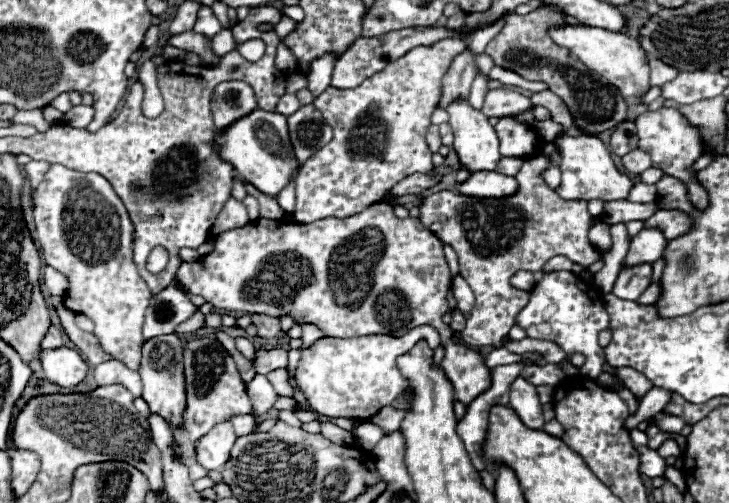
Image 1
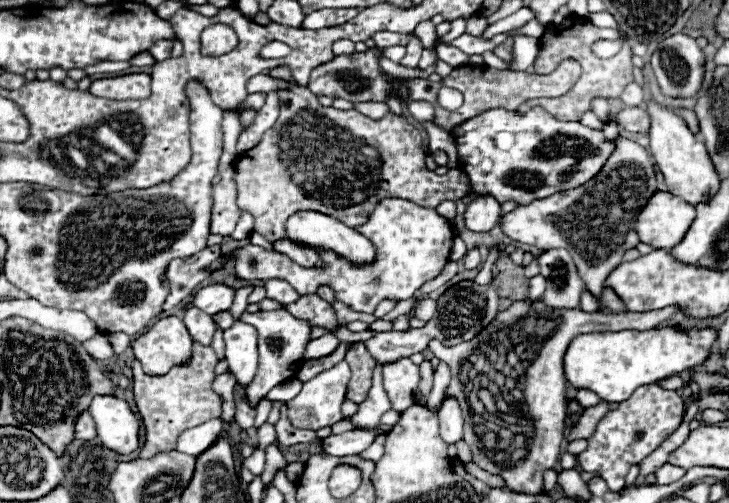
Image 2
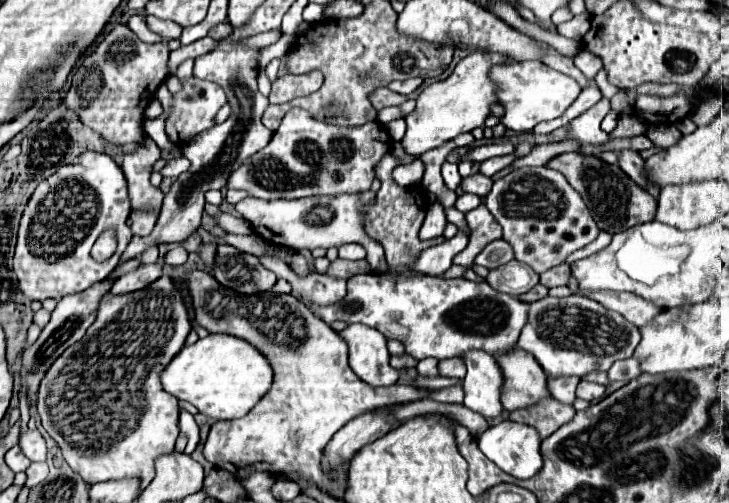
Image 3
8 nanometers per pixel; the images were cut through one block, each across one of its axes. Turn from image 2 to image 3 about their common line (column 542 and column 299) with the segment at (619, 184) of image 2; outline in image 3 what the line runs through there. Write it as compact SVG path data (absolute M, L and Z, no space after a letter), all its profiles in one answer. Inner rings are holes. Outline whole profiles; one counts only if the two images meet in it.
M340 194L340 196L308 196L300 200L260 200L248 196L248 200L240 200L236 210L242 214L246 222L252 224L254 232L266 238L272 244L288 246L292 250L316 250L316 248L332 248L342 244L362 244L368 252L366 260L372 264L376 272L386 272L388 264L384 258L384 250L376 240L368 238L362 228L360 208L374 200L376 194Z

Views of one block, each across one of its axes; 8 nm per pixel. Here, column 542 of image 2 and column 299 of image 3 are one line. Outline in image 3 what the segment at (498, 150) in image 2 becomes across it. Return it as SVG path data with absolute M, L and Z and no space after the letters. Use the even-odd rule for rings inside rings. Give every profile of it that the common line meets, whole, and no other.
M292 108L282 118L270 144L244 160L232 176L228 176L228 190L246 190L250 196L276 198L306 198L328 194L358 194L366 192L374 180L374 166L390 152L392 138L378 122L360 128L340 128L314 120L306 110Z

